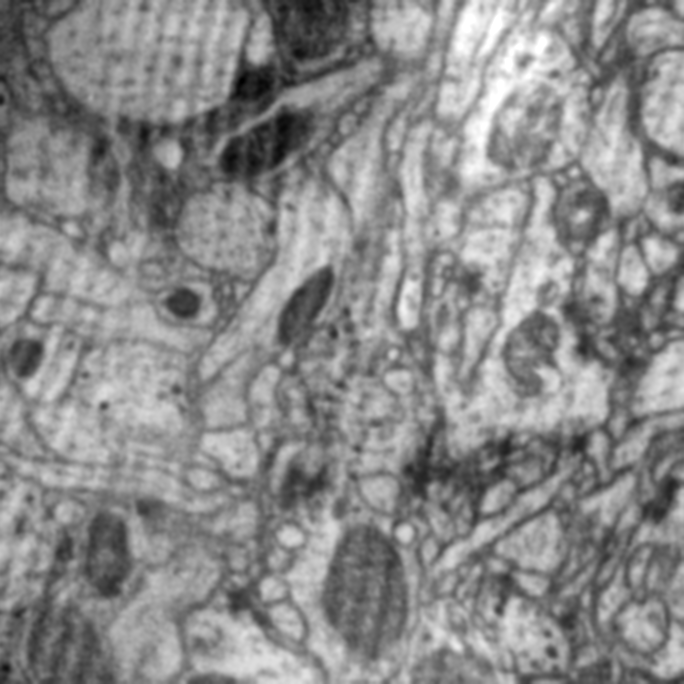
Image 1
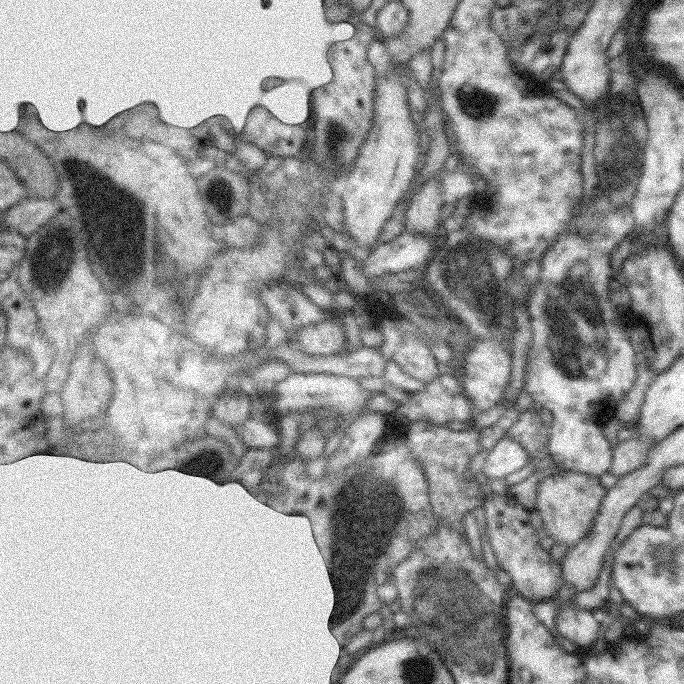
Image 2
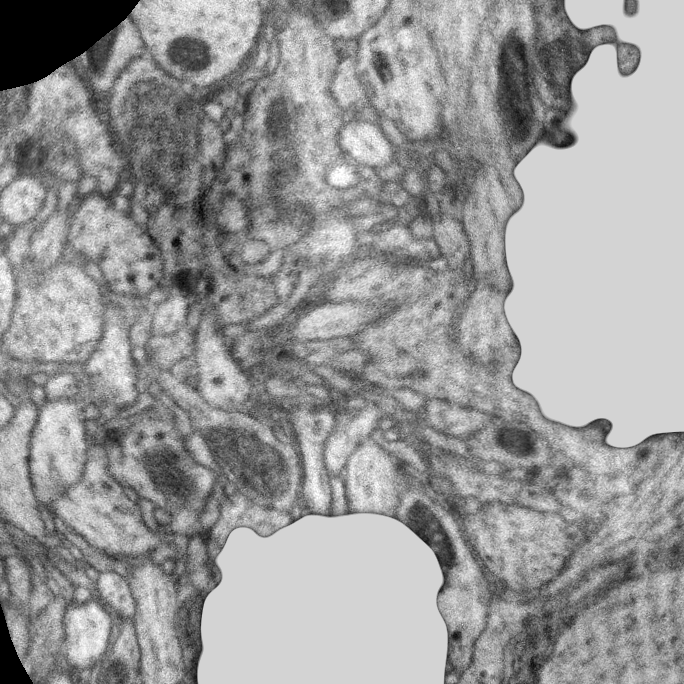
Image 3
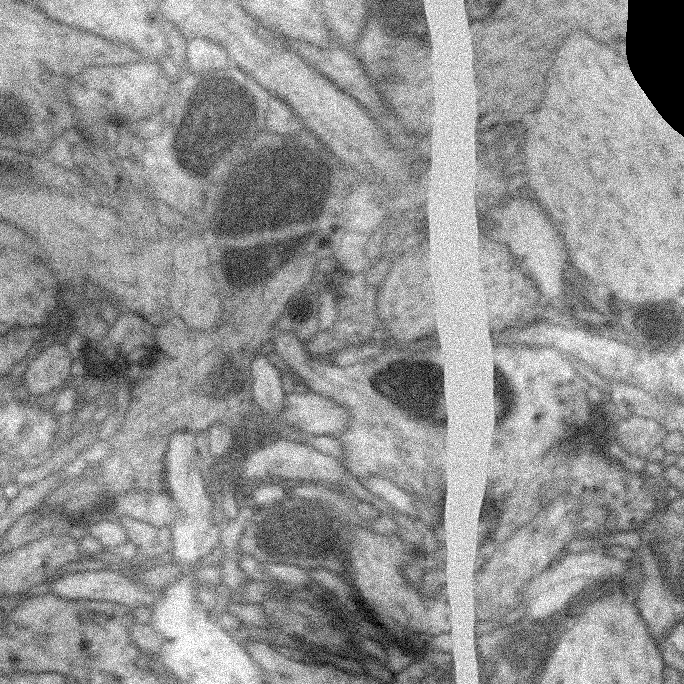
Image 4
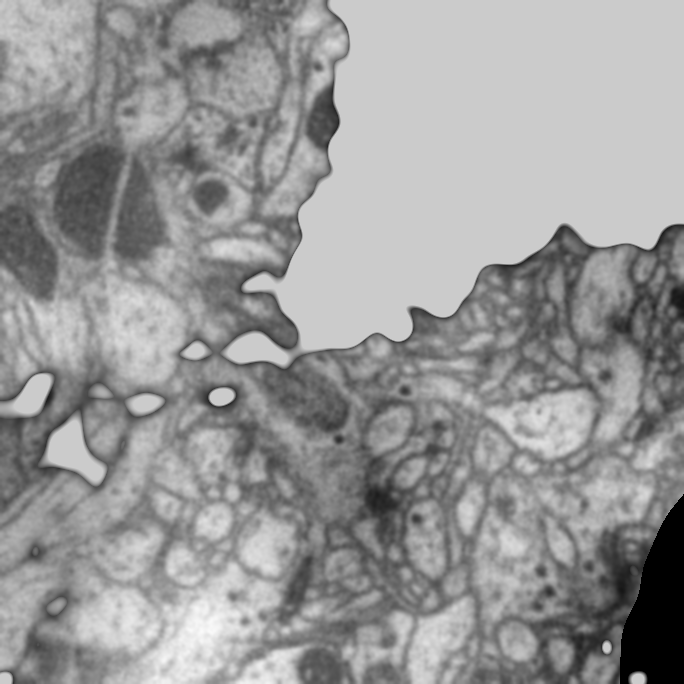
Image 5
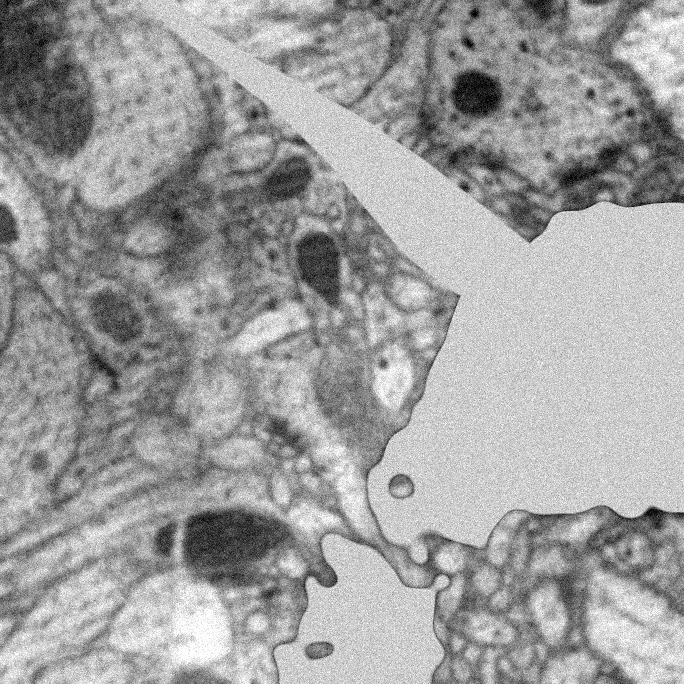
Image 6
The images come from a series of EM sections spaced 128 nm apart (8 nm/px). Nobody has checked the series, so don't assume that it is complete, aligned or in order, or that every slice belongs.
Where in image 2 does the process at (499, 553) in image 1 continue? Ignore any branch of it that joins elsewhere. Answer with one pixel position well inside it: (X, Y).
(567, 505)

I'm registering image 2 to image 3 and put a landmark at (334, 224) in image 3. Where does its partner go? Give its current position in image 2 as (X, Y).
(337, 490)

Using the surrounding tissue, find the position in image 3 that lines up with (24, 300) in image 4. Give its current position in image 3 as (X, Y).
(404, 92)

